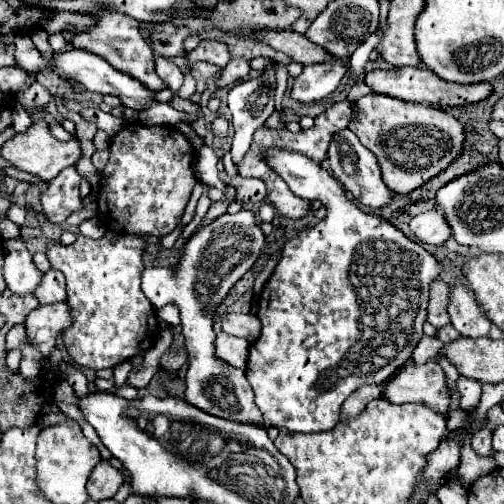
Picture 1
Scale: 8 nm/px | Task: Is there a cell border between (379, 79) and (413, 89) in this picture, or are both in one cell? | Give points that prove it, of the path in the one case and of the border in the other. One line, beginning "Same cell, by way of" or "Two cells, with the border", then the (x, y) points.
Same cell, by way of (396, 87)

